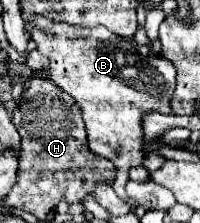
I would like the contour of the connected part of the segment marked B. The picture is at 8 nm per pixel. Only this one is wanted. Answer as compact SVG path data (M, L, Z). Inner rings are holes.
M38 17L28 25L28 31L38 43L38 51L50 61L46 69L48 79L70 93L80 105L88 129L88 147L116 165L116 179L112 185L116 195L136 207L138 203L126 195L124 187L130 167L142 165L148 155L142 115L148 111L174 115L170 107L170 95L176 83L174 65L162 57L142 57L128 39L110 33L106 27L86 29ZM42 29L50 29L52 33L44 33Z

